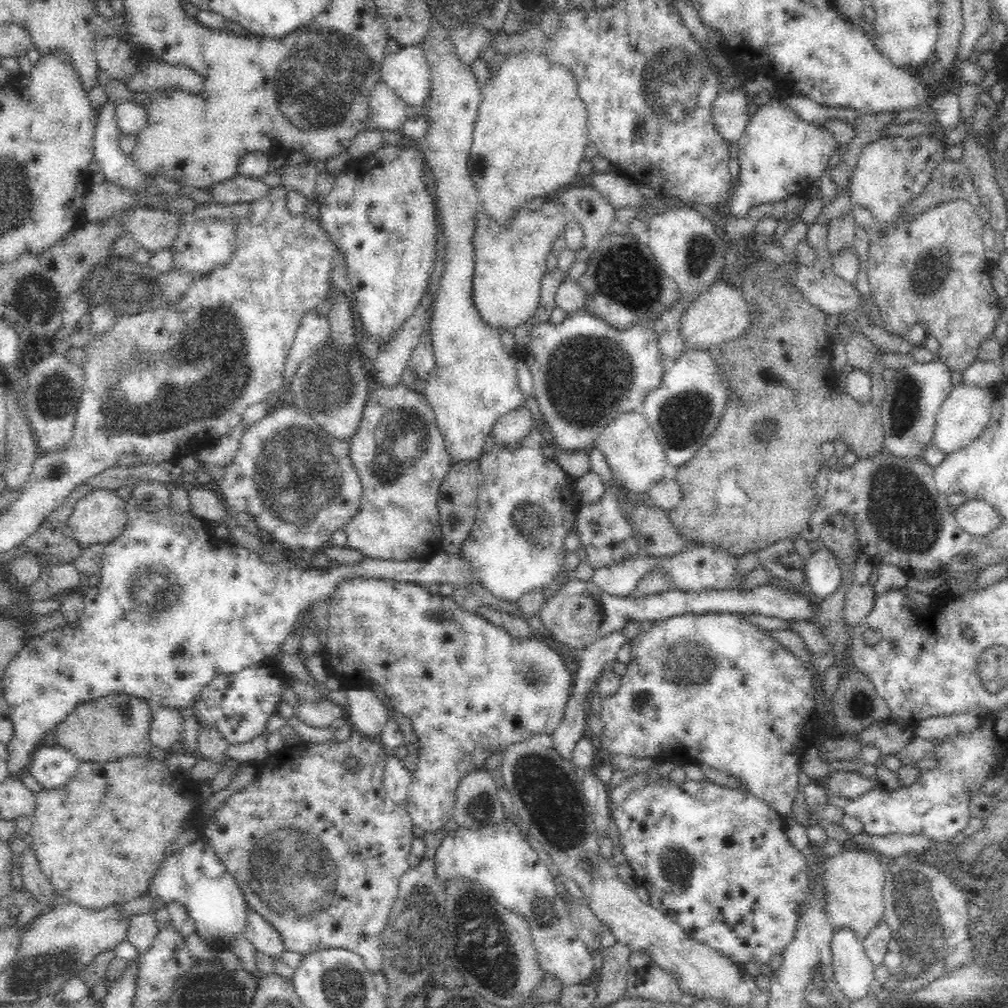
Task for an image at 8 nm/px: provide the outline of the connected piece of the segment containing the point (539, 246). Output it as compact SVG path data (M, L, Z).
M544 202L538 210L532 210L530 206L514 208L502 224L496 216L488 214L484 206L474 212L470 234L470 244L474 250L470 296L476 312L486 324L498 330L512 330L536 312L546 258L552 250L552 242L564 232L568 220L572 220L568 208L554 202Z

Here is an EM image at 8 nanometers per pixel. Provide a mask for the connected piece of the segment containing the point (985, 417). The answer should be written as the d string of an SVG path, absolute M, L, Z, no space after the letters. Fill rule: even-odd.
M964 384L952 386L952 392L948 394L948 398L940 406L936 436L934 436L936 446L948 454L954 454L958 450L964 450L968 444L976 442L990 426L992 408L994 408L994 394L990 392L990 388L964 386Z

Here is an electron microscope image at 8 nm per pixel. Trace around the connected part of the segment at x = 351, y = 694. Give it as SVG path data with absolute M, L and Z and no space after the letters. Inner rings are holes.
M362 684L362 686L352 686L350 690L346 688L348 696L348 720L352 728L362 730L366 736L378 736L382 732L382 726L390 720L388 710L382 706L378 700L376 692Z

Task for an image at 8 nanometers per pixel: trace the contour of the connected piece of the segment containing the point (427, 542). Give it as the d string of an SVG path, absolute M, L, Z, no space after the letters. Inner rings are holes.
M402 382L394 386L380 384L374 392L370 392L358 428L352 436L348 436L348 458L360 480L360 498L358 498L360 510L342 528L346 534L346 548L354 548L362 552L366 558L374 558L374 560L424 562L434 558L434 554L442 546L442 538L440 538L442 526L438 512L440 482L452 460L446 452L444 438L438 430L436 414L424 400L422 392L416 392Z

